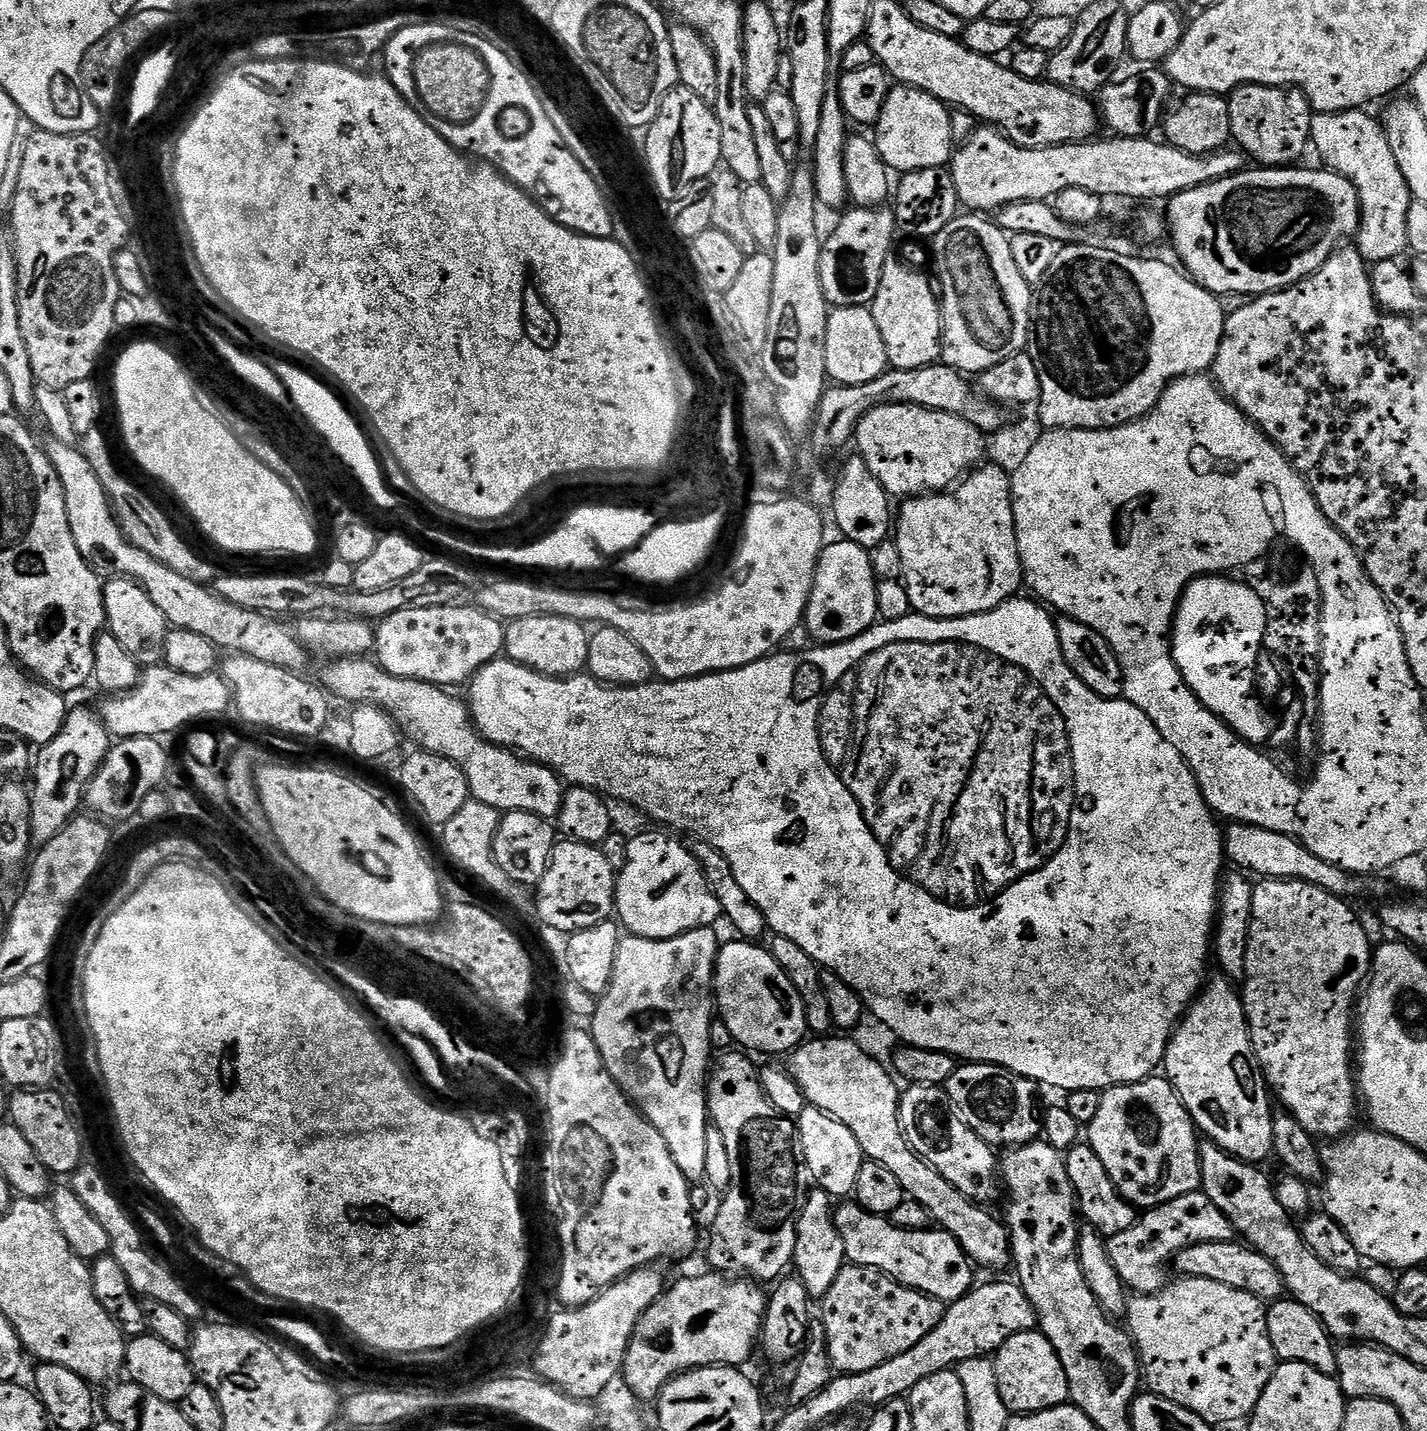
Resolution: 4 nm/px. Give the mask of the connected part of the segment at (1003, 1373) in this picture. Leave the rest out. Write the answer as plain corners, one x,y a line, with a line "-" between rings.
1039,1330
1014,1334
1014,1338
994,1353
992,1365
994,1374
998,1374
998,1394
1002,1394
1002,1402
1006,1402
1009,1413
1041,1412
1069,1403
1066,1370
1062,1370
1062,1362
1054,1346
1050,1346

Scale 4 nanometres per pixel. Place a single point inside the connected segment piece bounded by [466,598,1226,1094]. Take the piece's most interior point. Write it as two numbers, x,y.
1099,941

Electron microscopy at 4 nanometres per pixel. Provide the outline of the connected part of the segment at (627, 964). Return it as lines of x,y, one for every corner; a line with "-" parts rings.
715,927
699,928
698,930
690,930
678,938
670,938
669,940
651,940
650,938
642,938
641,936
631,934
625,935
618,946
612,981
608,983
608,988
603,996
599,997
596,1013
590,1017
592,1041
598,1046
600,1057
604,1059
606,1070
611,1074
612,1079
616,1081
616,1085
624,1091
625,1096
644,1113
644,1117
654,1126
654,1130
658,1130
658,1134
662,1134
662,1138
666,1138
666,1146
670,1146
670,1154
674,1158
674,1162
678,1162
678,1170
682,1170
682,1174
690,1182
696,1182
696,1180
698,1182
703,1181
706,1174
706,1134
710,1127
706,1081
710,1075
710,1060
708,1064
708,1055
713,1055
714,1052
711,1046
710,1032
714,1019
716,959
720,957
722,947
722,940
716,937
716,931

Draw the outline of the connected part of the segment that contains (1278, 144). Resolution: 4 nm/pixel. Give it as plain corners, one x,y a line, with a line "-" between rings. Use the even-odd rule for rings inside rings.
1242,84
1240,87
1230,93
1227,97
1228,105
1230,106
1230,130
1232,131
1232,140
1234,141
1235,147
1239,151
1243,152
1245,157
1251,158
1252,156
1257,165
1266,168
1287,168
1295,165
1304,156
1304,151
1309,151
1310,141
1312,138
1312,117
1314,115
1314,109
1312,103
1300,93
1299,88
1275,88
1274,86
1266,86
1265,84

